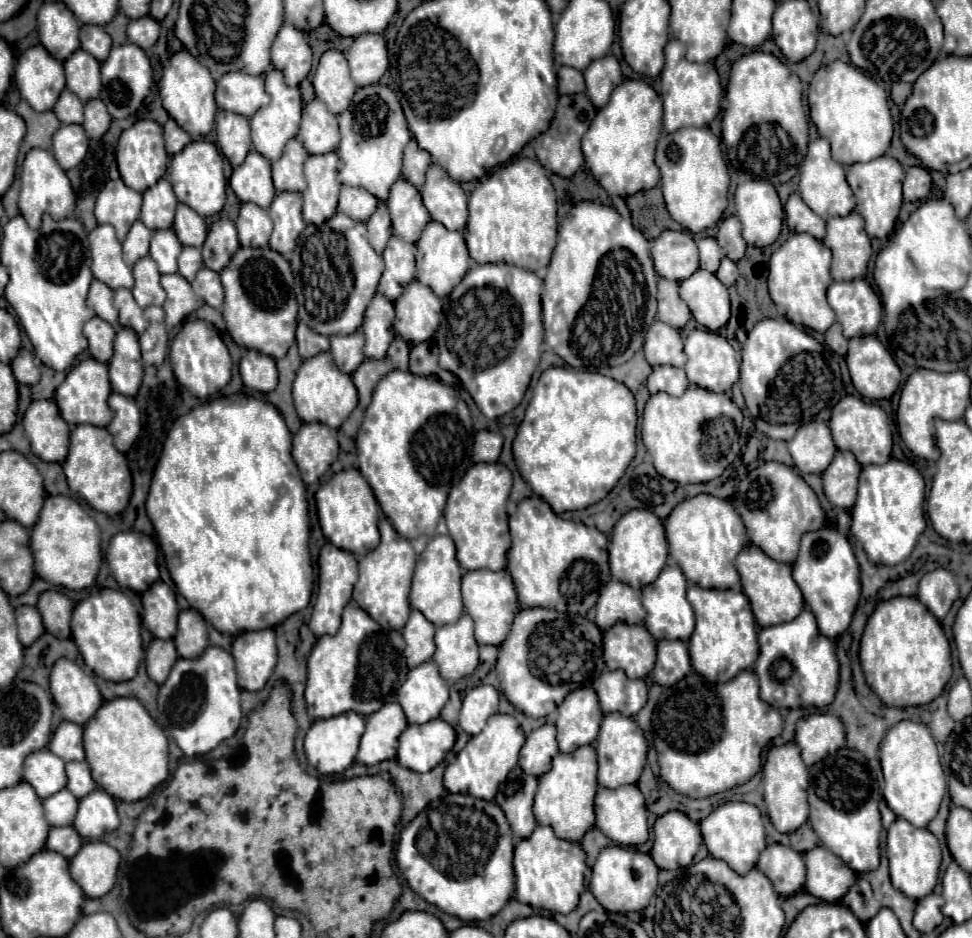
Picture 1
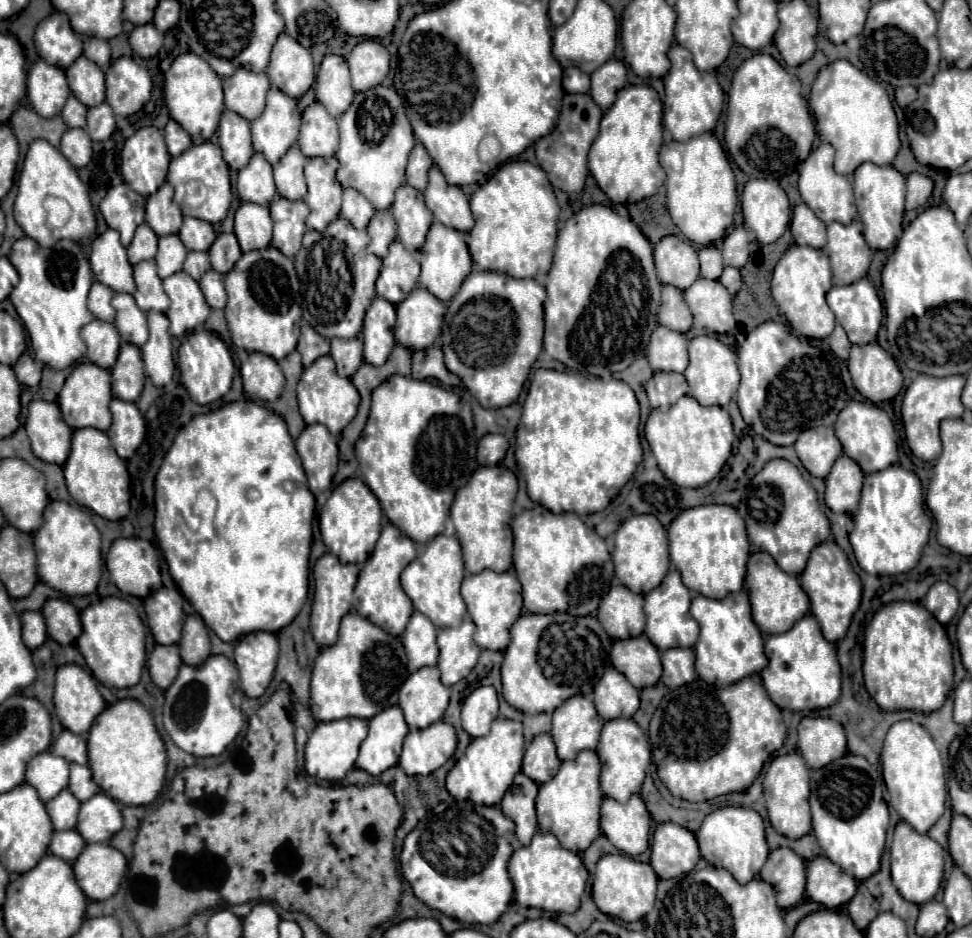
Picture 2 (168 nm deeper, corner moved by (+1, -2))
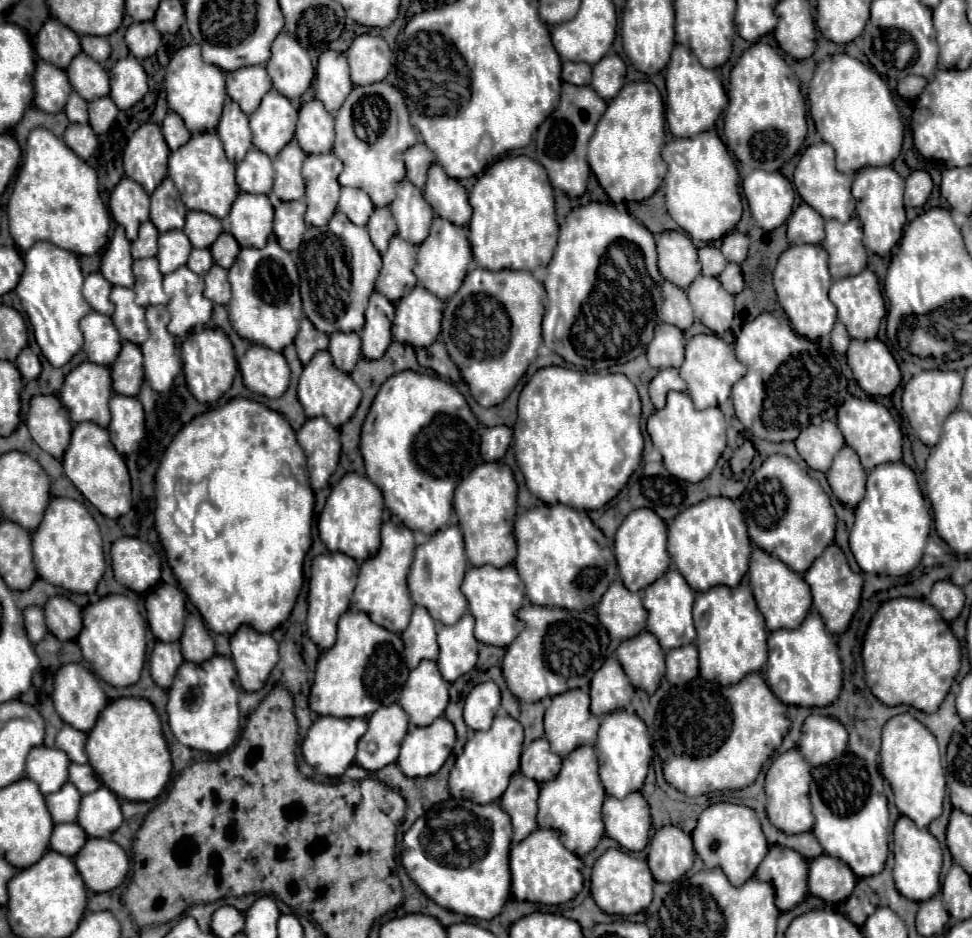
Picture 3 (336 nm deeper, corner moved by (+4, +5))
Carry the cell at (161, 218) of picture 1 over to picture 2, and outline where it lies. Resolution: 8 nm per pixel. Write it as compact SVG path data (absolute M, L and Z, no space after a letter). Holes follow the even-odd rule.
M169 183L161 185L159 191L147 199L145 221L159 237L177 233L181 229L183 215L173 203L173 187Z

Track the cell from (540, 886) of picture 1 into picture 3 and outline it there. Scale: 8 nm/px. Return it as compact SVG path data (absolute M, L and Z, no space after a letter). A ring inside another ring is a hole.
M534 830L522 842L512 844L510 850L510 872L512 872L512 896L516 900L528 900L536 904L562 904L570 902L580 894L582 878L582 860L566 850L554 830Z

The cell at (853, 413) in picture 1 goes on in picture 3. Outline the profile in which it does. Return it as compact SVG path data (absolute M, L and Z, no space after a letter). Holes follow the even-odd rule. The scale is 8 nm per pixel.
M850 396L846 400L846 404L842 404L842 408L838 408L838 428L840 428L846 444L858 452L858 456L860 456L866 470L872 470L874 466L884 464L884 462L898 462L902 458L902 432L900 432L900 426L896 424L896 420L888 412L888 408L884 408L880 402L876 402L872 398L862 400L862 398Z

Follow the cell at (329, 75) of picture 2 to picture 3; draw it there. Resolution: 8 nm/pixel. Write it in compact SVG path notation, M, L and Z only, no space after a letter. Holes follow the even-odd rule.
M324 50L318 58L316 66L316 98L324 104L324 108L334 114L352 92L352 80L348 74L346 56L334 50Z

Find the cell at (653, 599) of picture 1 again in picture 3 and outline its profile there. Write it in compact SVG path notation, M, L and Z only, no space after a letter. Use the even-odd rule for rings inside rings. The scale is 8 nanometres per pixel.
M670 568L664 576L660 576L654 584L644 590L644 608L648 610L648 632L654 634L662 646L662 650L678 648L682 644L690 644L696 638L694 622L692 622L692 604L694 604L694 590L682 578L676 568Z

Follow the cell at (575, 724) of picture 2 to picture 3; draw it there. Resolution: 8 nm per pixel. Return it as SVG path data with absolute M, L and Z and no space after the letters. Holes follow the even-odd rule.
M570 690L554 696L544 716L546 738L558 756L568 756L574 748L594 744L598 720L590 712L590 696L582 690Z

